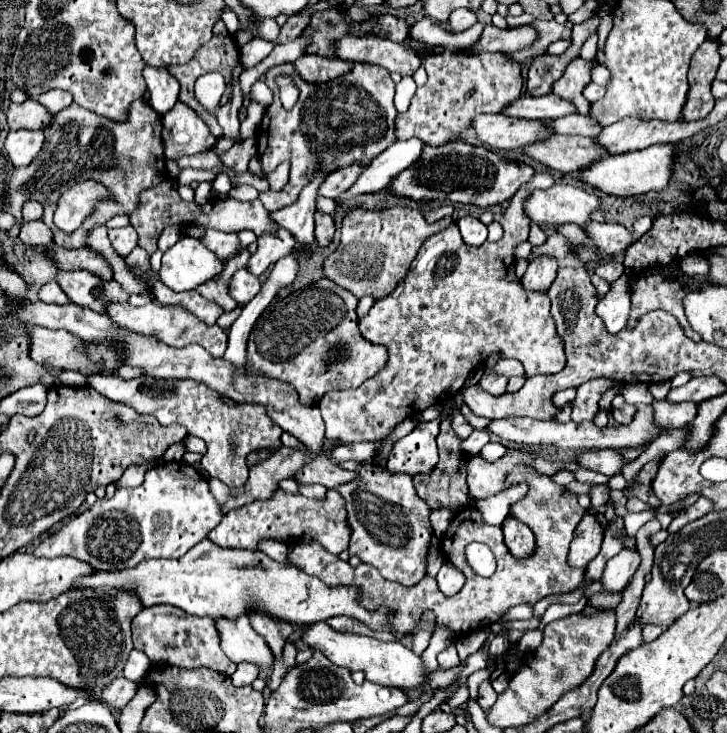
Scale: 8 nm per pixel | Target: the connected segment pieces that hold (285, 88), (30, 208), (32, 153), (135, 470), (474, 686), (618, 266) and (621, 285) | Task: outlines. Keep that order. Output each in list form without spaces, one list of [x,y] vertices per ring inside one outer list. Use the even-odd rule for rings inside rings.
[[[278,75],[276,77],[276,83],[280,87],[280,101],[282,101],[282,107],[284,109],[292,109],[294,103],[298,101],[298,87],[294,85],[294,79],[290,75]]]
[[[26,201],[22,207],[22,221],[36,221],[42,217],[42,205],[38,201]]]
[[[10,131],[4,147],[14,167],[26,167],[38,155],[42,143],[44,143],[42,131]]]
[[[148,461],[144,465],[131,465],[124,471],[122,479],[118,479],[118,487],[138,487],[144,481],[144,475],[148,469],[152,469],[154,461]]]
[[[488,669],[476,671],[476,673],[472,673],[472,675],[466,679],[466,687],[468,687],[468,691],[470,691],[468,701],[476,701],[476,697],[478,697],[478,685],[488,679],[490,679],[490,671],[488,671]]]
[[[608,261],[608,263],[602,263],[596,267],[596,275],[600,275],[602,279],[606,279],[610,285],[624,275],[624,267],[620,261]]]
[[[624,275],[610,287],[608,295],[600,299],[596,306],[596,313],[603,320],[606,329],[612,334],[621,331],[628,321],[630,313],[630,279]]]

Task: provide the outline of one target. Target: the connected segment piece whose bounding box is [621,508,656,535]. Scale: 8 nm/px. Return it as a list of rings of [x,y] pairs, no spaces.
[[[651,508],[639,513],[621,515],[624,521],[626,533],[628,533],[628,535],[636,535],[638,528],[643,525],[650,518],[650,516],[655,516],[655,511],[655,508]]]

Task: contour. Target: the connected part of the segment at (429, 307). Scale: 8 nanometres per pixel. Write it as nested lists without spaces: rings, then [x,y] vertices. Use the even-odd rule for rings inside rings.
[[[536,173],[528,183],[524,183],[524,185],[516,191],[516,195],[514,195],[514,197],[510,199],[510,203],[508,203],[508,217],[504,215],[504,217],[500,219],[500,225],[502,225],[502,229],[504,229],[504,237],[502,237],[500,241],[496,241],[496,243],[484,243],[484,245],[480,245],[480,247],[466,245],[466,243],[462,241],[462,237],[460,237],[458,225],[454,223],[454,225],[446,227],[444,231],[436,233],[432,239],[428,239],[428,241],[420,247],[418,257],[416,257],[416,261],[412,263],[408,275],[398,283],[398,287],[396,287],[390,295],[386,295],[384,299],[374,301],[374,305],[372,305],[372,309],[368,311],[368,315],[362,317],[360,323],[358,323],[360,333],[362,333],[362,337],[364,337],[366,341],[370,341],[370,343],[374,343],[374,345],[384,345],[384,347],[388,349],[386,367],[384,367],[382,371],[378,371],[374,377],[370,377],[368,381],[364,381],[358,389],[326,393],[326,395],[320,399],[320,403],[318,403],[318,407],[320,407],[320,411],[322,411],[322,417],[324,417],[324,425],[326,425],[326,439],[334,441],[336,445],[344,445],[344,443],[356,443],[356,441],[378,441],[378,439],[388,437],[388,435],[392,433],[392,429],[394,429],[398,423],[402,423],[406,417],[412,417],[412,413],[420,413],[420,411],[424,411],[426,407],[440,405],[442,401],[452,399],[452,397],[460,391],[460,387],[464,385],[464,381],[466,381],[466,377],[470,375],[470,371],[476,369],[476,367],[480,367],[480,365],[488,359],[490,353],[502,353],[502,357],[518,359],[518,361],[524,365],[524,369],[526,369],[526,377],[532,377],[532,375],[538,375],[538,373],[550,375],[550,373],[558,373],[558,371],[564,369],[564,365],[566,365],[564,341],[562,341],[562,337],[558,337],[554,319],[550,317],[548,295],[546,295],[546,293],[524,293],[524,287],[520,285],[520,279],[518,279],[516,273],[514,273],[514,247],[516,247],[518,243],[526,241],[526,239],[528,239],[528,231],[530,231],[530,221],[528,221],[528,217],[524,217],[524,209],[522,209],[524,197],[528,197],[528,193],[532,193],[532,191],[536,191],[536,189],[548,189],[548,187],[552,187],[552,185],[554,185],[554,177],[552,177],[550,173]]]

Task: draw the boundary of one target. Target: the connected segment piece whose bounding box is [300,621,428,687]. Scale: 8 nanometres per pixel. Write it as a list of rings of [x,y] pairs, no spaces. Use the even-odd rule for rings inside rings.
[[[318,621],[318,623],[308,623],[300,625],[302,629],[302,641],[324,653],[334,665],[344,665],[350,671],[364,671],[366,679],[378,685],[386,687],[422,687],[426,683],[426,673],[422,667],[422,659],[410,651],[410,647],[402,645],[400,641],[392,643],[382,643],[372,637],[362,637],[354,633],[344,633],[332,629],[328,623]]]

